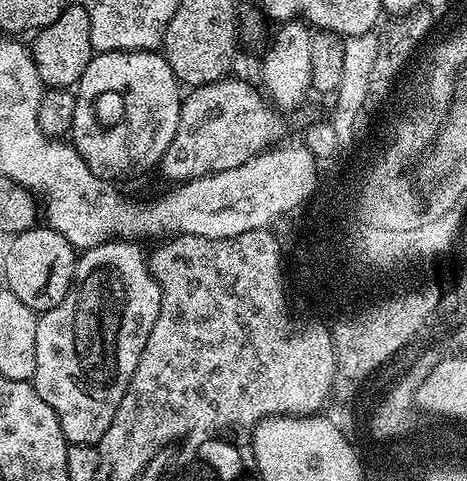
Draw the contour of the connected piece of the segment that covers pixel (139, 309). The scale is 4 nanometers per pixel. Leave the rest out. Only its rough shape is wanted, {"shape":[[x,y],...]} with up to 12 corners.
{"shape":[[133,239],[35,327],[39,399],[100,445],[161,306]]}

